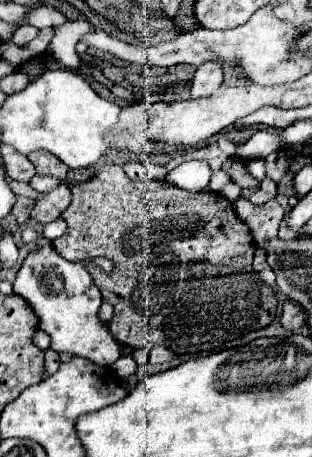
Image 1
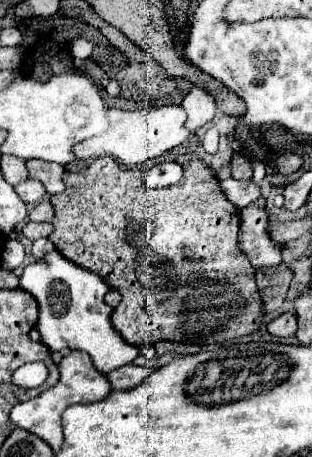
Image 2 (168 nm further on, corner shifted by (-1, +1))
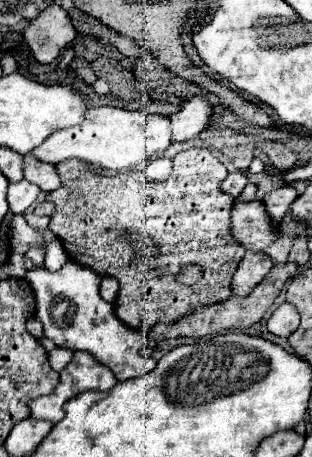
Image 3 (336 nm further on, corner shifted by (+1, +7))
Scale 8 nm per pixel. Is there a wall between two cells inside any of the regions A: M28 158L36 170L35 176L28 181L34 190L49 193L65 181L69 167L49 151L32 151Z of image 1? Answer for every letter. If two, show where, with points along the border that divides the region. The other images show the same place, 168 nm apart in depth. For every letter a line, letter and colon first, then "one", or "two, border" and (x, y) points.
A: two, border (36, 174), (56, 176), (62, 181)

